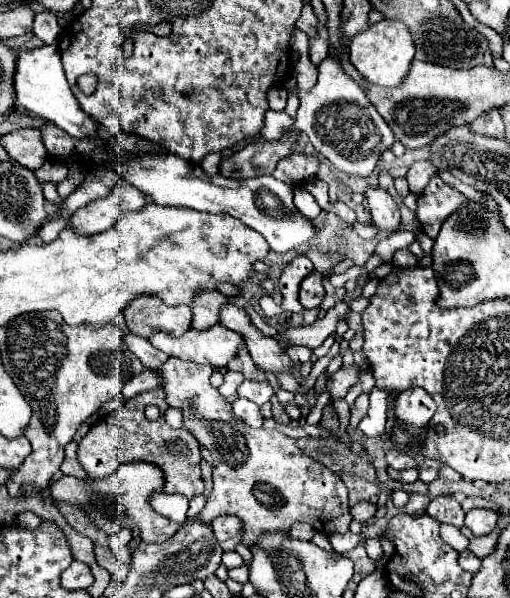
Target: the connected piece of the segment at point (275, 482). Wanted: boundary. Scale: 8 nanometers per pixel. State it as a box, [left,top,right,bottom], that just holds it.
[159,357,353,547]

